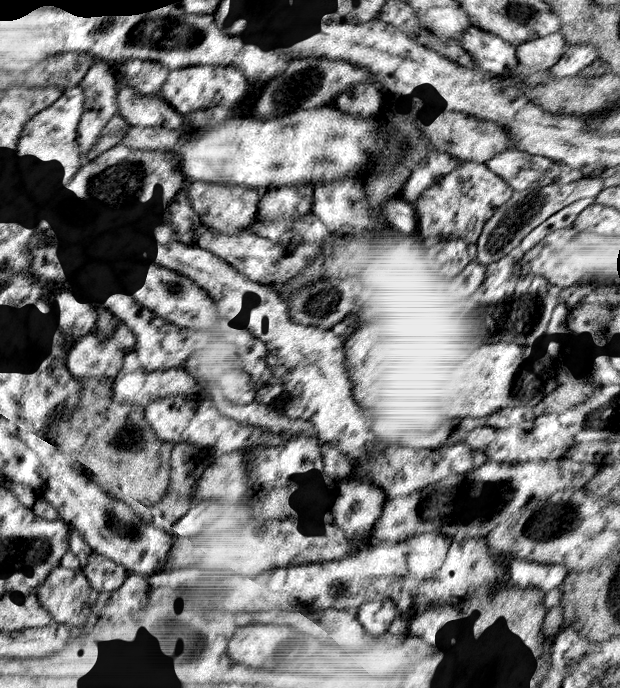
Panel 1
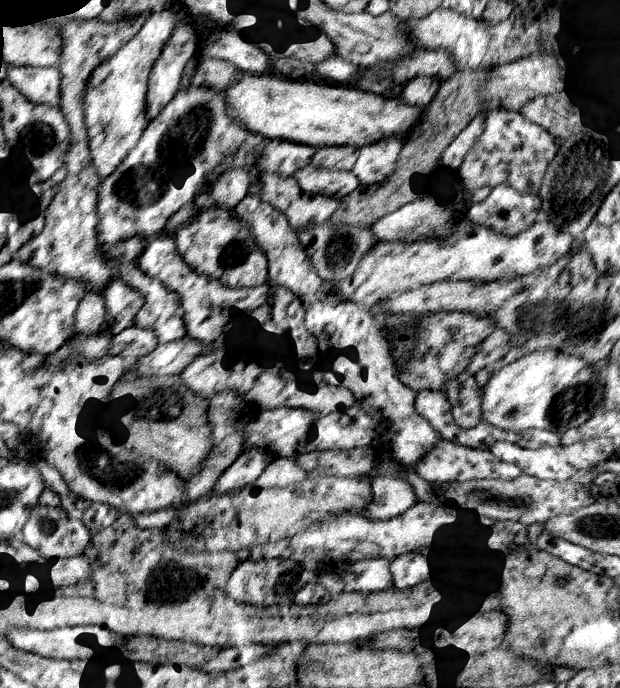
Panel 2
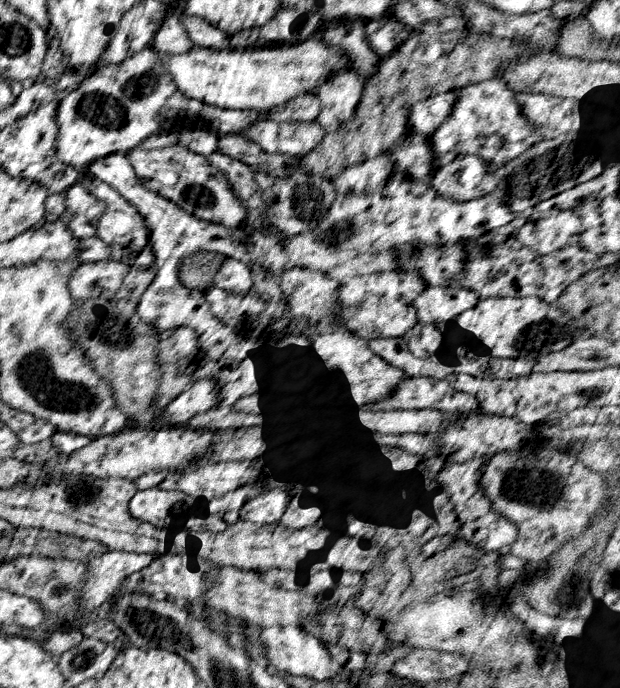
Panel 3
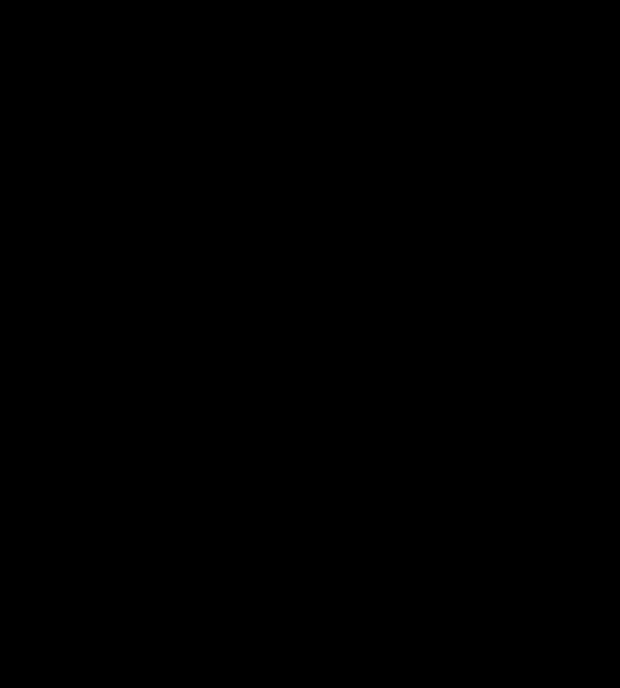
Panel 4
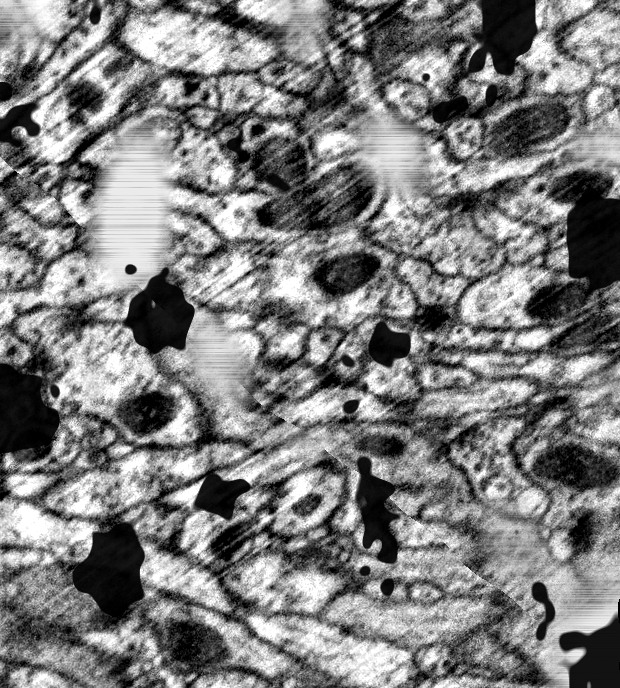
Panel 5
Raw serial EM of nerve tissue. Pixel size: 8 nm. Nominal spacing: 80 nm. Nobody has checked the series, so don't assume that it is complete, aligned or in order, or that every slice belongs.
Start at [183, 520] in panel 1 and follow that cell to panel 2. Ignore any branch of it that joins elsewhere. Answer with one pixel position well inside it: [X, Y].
[248, 465]

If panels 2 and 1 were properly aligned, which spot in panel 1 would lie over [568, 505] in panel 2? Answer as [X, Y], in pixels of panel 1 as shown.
[534, 493]

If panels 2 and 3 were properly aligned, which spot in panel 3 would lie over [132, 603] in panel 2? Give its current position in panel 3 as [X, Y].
[43, 504]

